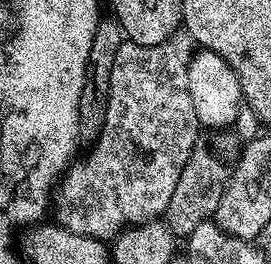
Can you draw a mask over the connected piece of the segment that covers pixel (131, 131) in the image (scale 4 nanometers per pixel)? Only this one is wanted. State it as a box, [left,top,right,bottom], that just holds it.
[50,40,202,242]

